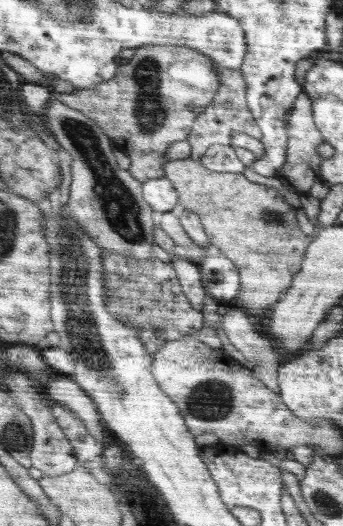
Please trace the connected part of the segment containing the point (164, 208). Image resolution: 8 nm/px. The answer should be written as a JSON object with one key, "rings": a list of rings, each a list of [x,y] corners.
{"rings":[[[165,175],[141,183],[141,192],[154,213],[170,212],[179,201],[178,191]]]}

